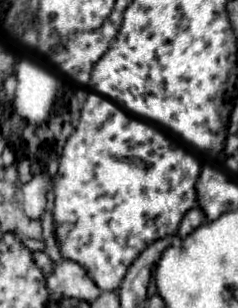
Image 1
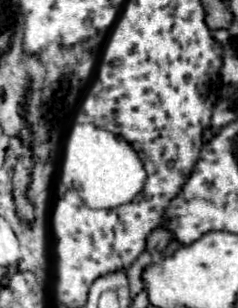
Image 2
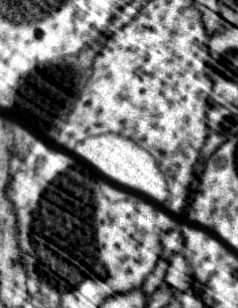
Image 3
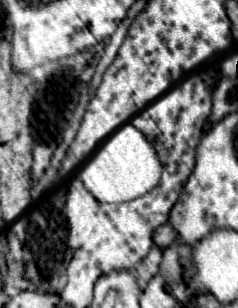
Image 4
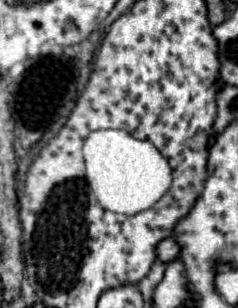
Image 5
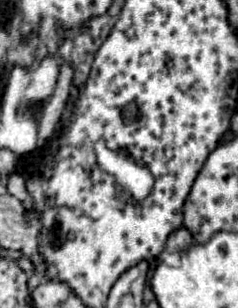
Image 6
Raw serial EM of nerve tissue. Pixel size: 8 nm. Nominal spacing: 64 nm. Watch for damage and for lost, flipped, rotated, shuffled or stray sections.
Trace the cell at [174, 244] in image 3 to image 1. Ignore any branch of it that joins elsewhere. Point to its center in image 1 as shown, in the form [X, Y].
[194, 219]

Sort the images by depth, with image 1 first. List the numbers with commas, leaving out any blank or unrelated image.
1, 6, 2, 4, 5, 3

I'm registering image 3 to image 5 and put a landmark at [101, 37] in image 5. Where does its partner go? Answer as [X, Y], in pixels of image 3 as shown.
[96, 48]

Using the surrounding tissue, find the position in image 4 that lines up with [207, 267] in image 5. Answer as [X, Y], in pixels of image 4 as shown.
[198, 255]

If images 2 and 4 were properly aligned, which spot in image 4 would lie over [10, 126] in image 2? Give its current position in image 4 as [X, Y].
[5, 136]

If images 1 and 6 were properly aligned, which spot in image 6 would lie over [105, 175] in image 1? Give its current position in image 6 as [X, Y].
[100, 184]

